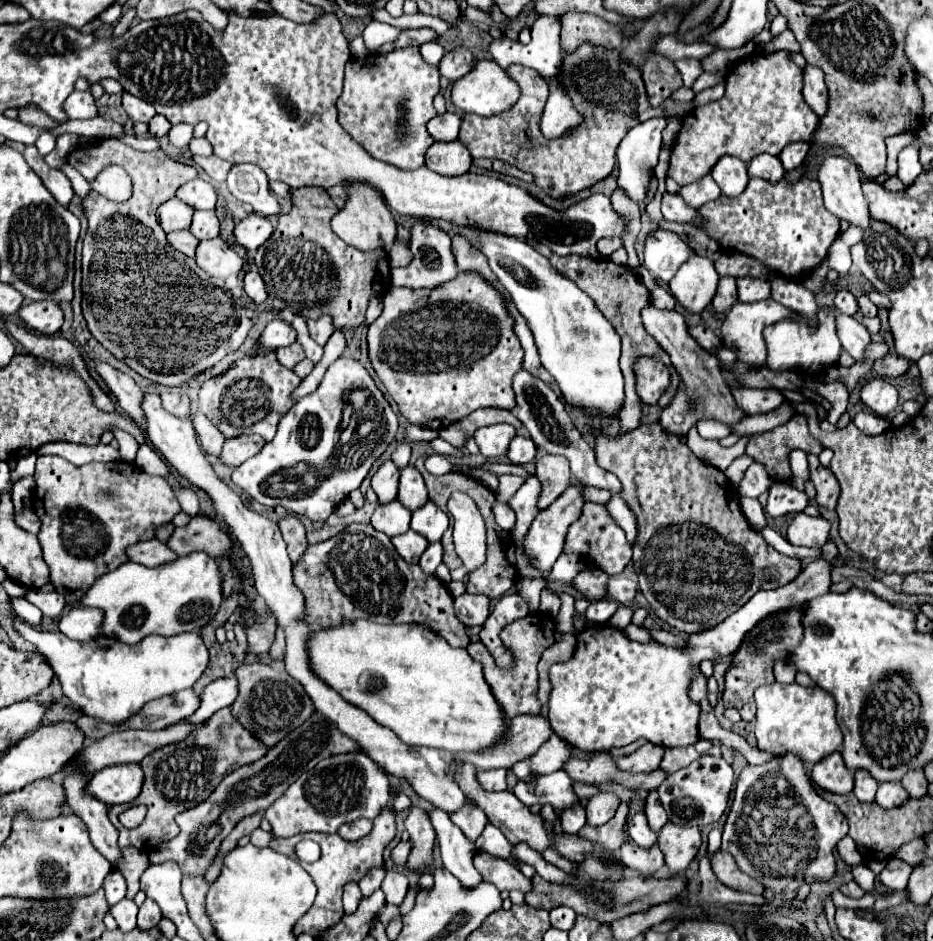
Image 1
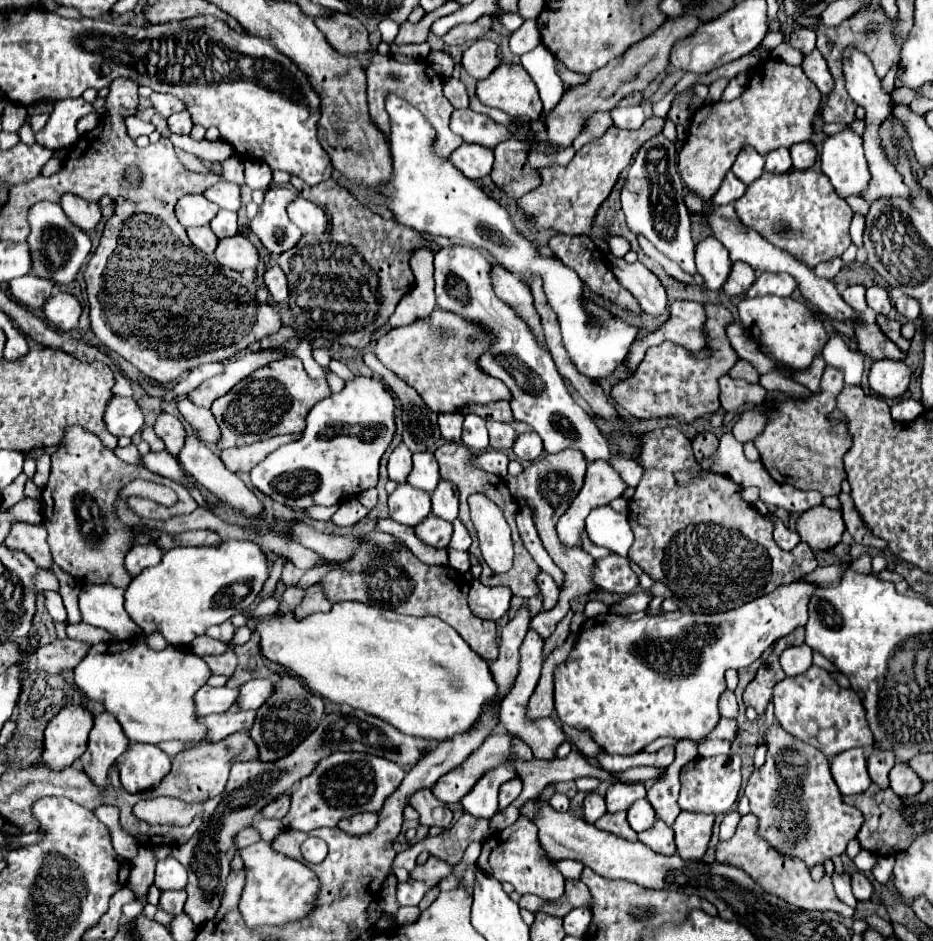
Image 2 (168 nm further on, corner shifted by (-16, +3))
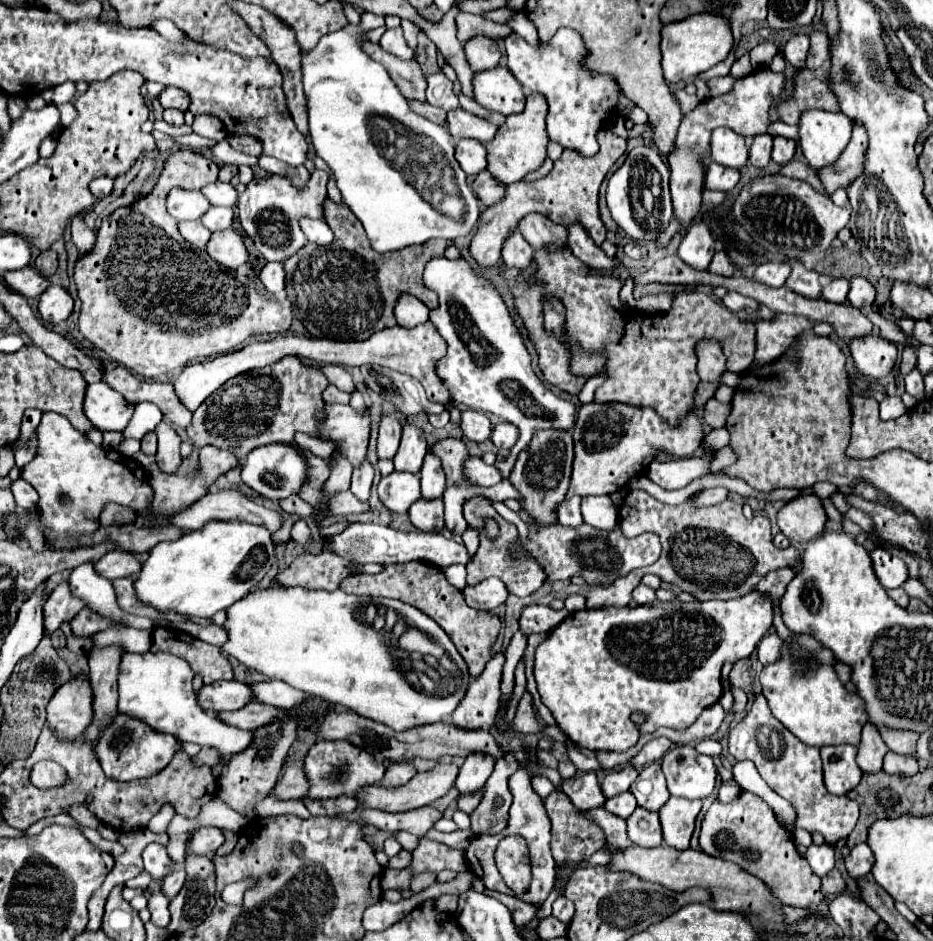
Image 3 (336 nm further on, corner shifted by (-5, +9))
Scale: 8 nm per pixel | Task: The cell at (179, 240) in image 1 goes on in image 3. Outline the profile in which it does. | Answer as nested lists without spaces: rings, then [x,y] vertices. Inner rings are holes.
[[[195,220],[195,222],[179,222],[179,232],[189,244],[193,244],[197,248],[203,248],[211,238],[211,232],[199,220]]]

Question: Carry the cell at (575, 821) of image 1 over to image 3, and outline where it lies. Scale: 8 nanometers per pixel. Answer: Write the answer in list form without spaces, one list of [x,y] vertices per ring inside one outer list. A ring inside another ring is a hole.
[[[587,772],[587,774],[565,780],[563,782],[563,792],[569,796],[573,806],[581,812],[591,810],[591,808],[599,808],[605,802],[599,780],[593,772]]]

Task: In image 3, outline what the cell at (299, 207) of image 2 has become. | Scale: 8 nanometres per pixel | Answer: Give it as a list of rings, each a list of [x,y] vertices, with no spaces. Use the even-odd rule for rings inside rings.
[[[301,218],[301,230],[305,232],[309,242],[315,242],[319,246],[327,246],[333,240],[333,232],[323,220],[313,220],[313,218]]]

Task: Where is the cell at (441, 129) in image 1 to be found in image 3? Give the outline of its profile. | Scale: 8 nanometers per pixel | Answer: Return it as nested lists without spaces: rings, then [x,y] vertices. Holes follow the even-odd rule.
[[[463,108],[447,112],[447,122],[453,138],[475,138],[481,144],[489,144],[493,140],[493,134],[497,134],[497,124],[477,118]]]

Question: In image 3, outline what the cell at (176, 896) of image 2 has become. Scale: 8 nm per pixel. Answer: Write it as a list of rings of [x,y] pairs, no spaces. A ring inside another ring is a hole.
[[[175,870],[171,872],[165,880],[163,880],[163,886],[161,886],[161,892],[171,900],[173,896],[177,896],[177,892],[183,888],[183,882],[185,882],[185,870]]]

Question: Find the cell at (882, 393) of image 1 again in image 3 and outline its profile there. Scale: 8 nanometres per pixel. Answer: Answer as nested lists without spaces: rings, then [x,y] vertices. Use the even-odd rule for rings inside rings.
[[[879,336],[851,340],[851,356],[861,374],[871,378],[887,376],[897,362],[897,348]]]

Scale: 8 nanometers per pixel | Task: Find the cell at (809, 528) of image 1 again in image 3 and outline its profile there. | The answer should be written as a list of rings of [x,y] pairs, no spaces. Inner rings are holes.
[[[801,494],[779,510],[777,522],[791,544],[807,544],[825,532],[827,514],[817,496]]]

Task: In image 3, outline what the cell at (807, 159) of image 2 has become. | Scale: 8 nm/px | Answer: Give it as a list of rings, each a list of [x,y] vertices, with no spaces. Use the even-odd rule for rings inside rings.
[[[775,136],[775,140],[773,140],[773,162],[775,164],[787,164],[793,158],[795,148],[797,148],[795,140],[785,138],[785,136]]]

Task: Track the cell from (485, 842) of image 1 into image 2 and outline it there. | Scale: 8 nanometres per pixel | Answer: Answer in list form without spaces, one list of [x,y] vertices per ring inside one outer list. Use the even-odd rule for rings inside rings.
[[[558,860],[558,870],[570,880],[580,880],[584,864],[576,862],[576,860]]]

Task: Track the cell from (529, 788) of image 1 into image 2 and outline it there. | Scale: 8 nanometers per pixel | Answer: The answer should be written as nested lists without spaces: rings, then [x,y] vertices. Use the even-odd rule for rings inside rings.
[[[507,765],[486,772],[462,798],[464,810],[476,818],[492,818],[498,812],[499,787],[502,782],[514,777],[518,777],[518,774],[512,772]]]

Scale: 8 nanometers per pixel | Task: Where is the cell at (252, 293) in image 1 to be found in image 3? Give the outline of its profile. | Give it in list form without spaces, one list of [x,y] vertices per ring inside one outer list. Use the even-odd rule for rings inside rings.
[[[267,262],[263,266],[259,278],[261,278],[263,286],[273,294],[277,294],[277,292],[281,292],[285,288],[285,272],[283,272],[281,262]]]

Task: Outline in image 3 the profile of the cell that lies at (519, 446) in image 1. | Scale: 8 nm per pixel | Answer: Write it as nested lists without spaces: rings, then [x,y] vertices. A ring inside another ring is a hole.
[[[503,422],[503,424],[497,424],[497,426],[493,428],[491,440],[493,440],[493,444],[495,444],[497,448],[501,448],[501,450],[511,450],[511,448],[515,446],[515,442],[517,442],[517,434],[519,434],[519,430],[517,430],[513,424]]]

